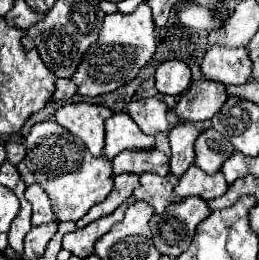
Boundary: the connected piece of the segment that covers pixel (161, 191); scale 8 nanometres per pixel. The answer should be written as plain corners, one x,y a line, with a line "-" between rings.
142,174
140,186
134,190
134,198
150,204
156,214
162,214
168,204
174,200
180,200
180,196
174,192
178,178
174,174
158,176
158,174

